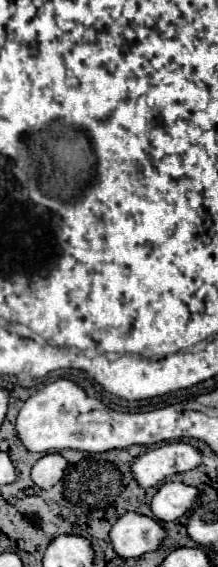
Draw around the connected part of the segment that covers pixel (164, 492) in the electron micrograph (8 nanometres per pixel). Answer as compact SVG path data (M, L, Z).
M165 482L153 496L151 510L155 518L163 522L177 520L193 510L195 500L201 496L201 490L185 482Z

